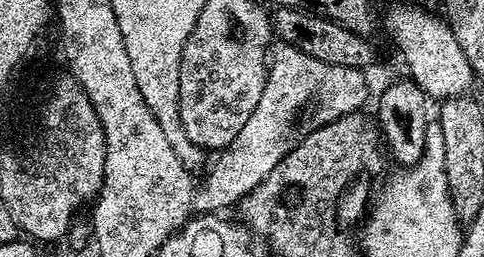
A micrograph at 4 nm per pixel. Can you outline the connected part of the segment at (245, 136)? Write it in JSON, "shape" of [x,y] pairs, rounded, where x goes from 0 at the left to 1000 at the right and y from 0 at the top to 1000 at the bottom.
{"shape":[[[574,171],[564,183],[562,222],[554,241],[545,358],[537,358],[537,405],[512,451],[504,498],[488,529],[481,584],[473,599],[448,603],[444,638],[426,712],[411,720],[401,747],[399,813],[411,837],[442,833],[467,817],[477,770],[492,770],[510,728],[527,724],[541,661],[566,634],[579,588],[576,533],[583,498],[593,486],[599,428],[614,409],[636,416],[640,381],[655,366],[690,366],[692,447],[729,444],[746,432],[764,350],[756,339],[756,304],[738,257],[680,257],[674,241],[653,233],[653,218],[636,218],[607,179]]]}

